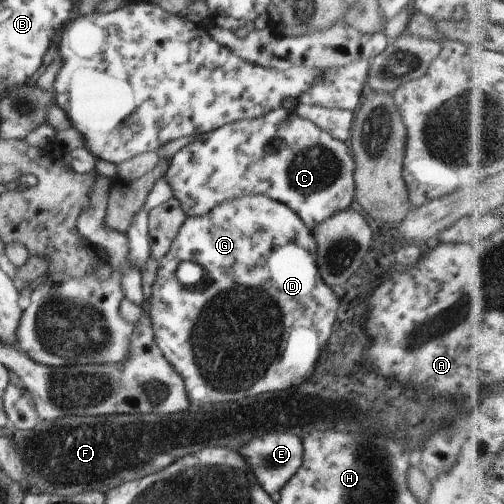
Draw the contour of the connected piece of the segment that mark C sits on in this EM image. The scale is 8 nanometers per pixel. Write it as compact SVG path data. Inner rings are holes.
M281 108L270 110L261 118L232 122L202 134L174 154L164 178L172 186L174 198L187 217L204 216L230 198L260 194L288 206L312 231L334 212L350 208L355 198L354 170L355 163L347 143L337 140L314 122L300 118L295 109Z

